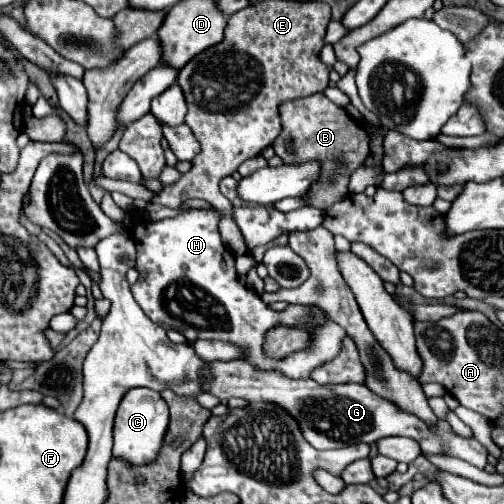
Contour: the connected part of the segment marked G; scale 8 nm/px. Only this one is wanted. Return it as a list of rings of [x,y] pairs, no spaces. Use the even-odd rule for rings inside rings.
[[[213,361],[203,369],[203,375],[211,373],[215,381],[205,385],[205,391],[219,397],[221,401],[231,397],[241,397],[249,403],[273,403],[287,411],[297,423],[303,437],[315,445],[315,449],[339,449],[355,443],[373,445],[381,437],[411,437],[427,453],[459,457],[479,469],[487,465],[487,449],[475,439],[463,439],[445,423],[439,421],[435,427],[427,429],[417,417],[409,413],[395,411],[391,401],[381,401],[365,385],[359,383],[339,383],[339,385],[319,385],[311,379],[291,379],[281,371],[263,371],[249,361]]]

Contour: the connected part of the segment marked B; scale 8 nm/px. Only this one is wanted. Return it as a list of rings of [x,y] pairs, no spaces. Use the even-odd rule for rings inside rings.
[[[315,93],[303,99],[285,101],[279,105],[283,131],[273,143],[275,155],[283,159],[285,165],[299,165],[303,161],[319,161],[321,171],[319,179],[311,183],[311,189],[301,195],[301,199],[309,207],[327,209],[335,201],[341,201],[349,189],[349,177],[355,169],[359,169],[369,157],[369,135],[367,131],[353,121],[353,117],[343,109],[331,103],[323,93]]]

